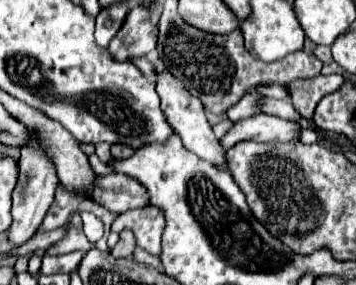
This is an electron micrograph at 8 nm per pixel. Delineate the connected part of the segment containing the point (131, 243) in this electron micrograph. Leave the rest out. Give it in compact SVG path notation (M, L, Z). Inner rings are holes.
M122 230L122 232L120 232L120 240L118 240L116 248L112 250L112 254L118 256L118 258L132 258L134 248L136 248L136 238L134 238L134 234L132 234L130 230Z

